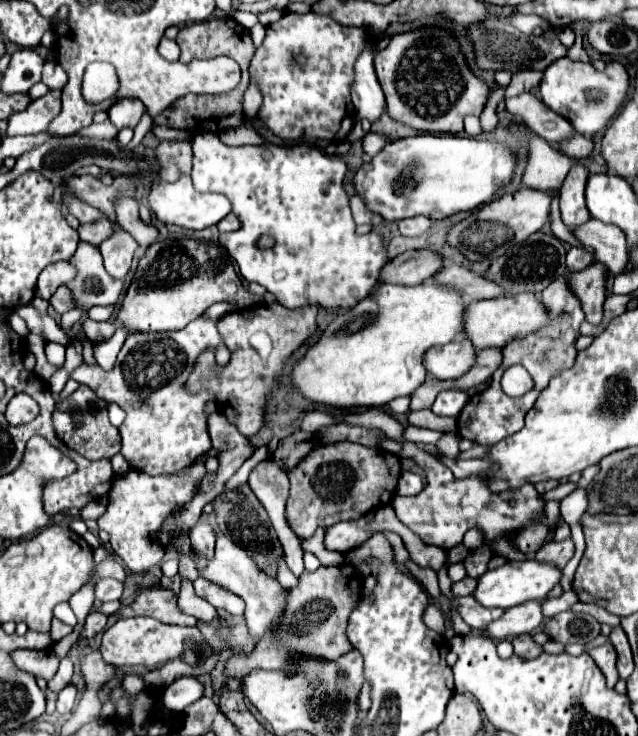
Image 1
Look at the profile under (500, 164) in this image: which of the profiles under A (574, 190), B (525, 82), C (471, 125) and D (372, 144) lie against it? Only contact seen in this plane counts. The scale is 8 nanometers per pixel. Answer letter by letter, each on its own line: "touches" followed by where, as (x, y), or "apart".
A: apart
B: apart
C: touches (472, 137)
D: touches (381, 149)

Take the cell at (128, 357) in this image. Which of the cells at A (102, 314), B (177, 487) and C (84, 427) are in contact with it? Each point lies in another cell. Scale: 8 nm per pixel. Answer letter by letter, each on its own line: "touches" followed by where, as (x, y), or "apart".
A: apart
B: touches (165, 473)
C: touches (95, 392)

